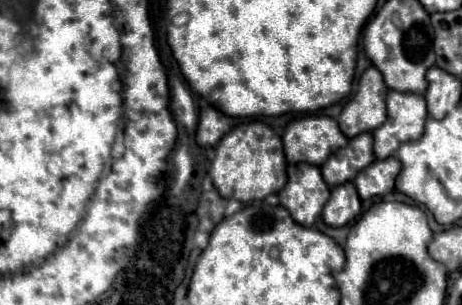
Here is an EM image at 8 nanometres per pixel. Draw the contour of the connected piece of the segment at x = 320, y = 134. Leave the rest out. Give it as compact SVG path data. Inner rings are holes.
M307 115L291 121L283 135L285 157L289 163L311 163L321 167L327 157L345 147L347 137L335 119L325 115Z

